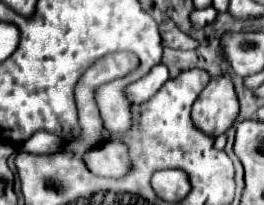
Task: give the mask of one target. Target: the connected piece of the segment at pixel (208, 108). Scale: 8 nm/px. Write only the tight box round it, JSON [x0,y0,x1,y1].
[193,73,239,135]

